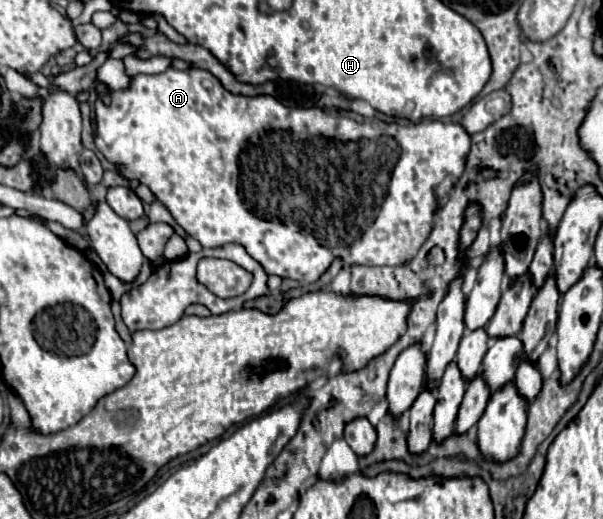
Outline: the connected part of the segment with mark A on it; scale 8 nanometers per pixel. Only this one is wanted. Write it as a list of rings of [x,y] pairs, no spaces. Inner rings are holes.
[[[167,68],[167,70],[161,72],[161,74],[137,74],[137,76],[133,76],[129,88],[123,88],[123,90],[117,90],[117,92],[111,94],[111,104],[103,104],[103,102],[99,102],[99,100],[95,102],[95,120],[97,120],[97,138],[95,138],[95,144],[97,144],[97,148],[105,154],[105,158],[107,158],[109,162],[121,164],[119,172],[121,172],[125,178],[137,178],[139,182],[147,184],[149,190],[155,194],[155,198],[173,214],[173,218],[177,220],[177,224],[179,224],[189,236],[193,236],[195,240],[199,240],[203,248],[215,248],[215,246],[221,248],[221,246],[225,246],[225,244],[241,244],[241,246],[247,250],[247,254],[249,254],[251,258],[255,258],[269,276],[271,276],[271,274],[277,274],[277,276],[281,276],[281,278],[297,280],[299,284],[311,284],[311,282],[317,282],[317,280],[319,280],[319,276],[331,266],[331,262],[333,262],[339,254],[341,254],[343,262],[347,262],[347,264],[369,264],[369,266],[403,266],[403,264],[409,264],[409,262],[415,258],[415,254],[419,252],[419,248],[423,246],[423,242],[427,240],[427,236],[431,234],[435,214],[447,204],[451,188],[459,182],[459,176],[461,176],[463,170],[465,170],[465,160],[467,160],[467,154],[469,154],[469,148],[471,148],[471,136],[467,134],[467,130],[465,130],[461,124],[443,124],[443,122],[439,122],[439,120],[421,120],[421,122],[417,122],[417,124],[401,126],[401,124],[395,124],[395,122],[387,124],[387,122],[381,122],[381,120],[377,120],[377,118],[367,118],[367,120],[363,120],[363,122],[357,124],[355,120],[345,118],[345,116],[335,116],[335,114],[327,114],[327,112],[309,112],[309,110],[319,110],[319,108],[287,108],[287,106],[283,106],[281,102],[277,102],[277,100],[275,100],[273,96],[269,96],[269,94],[259,94],[259,96],[231,94],[229,90],[223,88],[223,84],[221,84],[213,74],[209,74],[209,72],[201,70],[201,68],[191,68],[191,70]],[[241,152],[243,152],[243,156],[241,156],[241,196],[245,198],[245,202],[243,202],[243,198],[239,196],[239,164],[237,164],[237,158],[239,158]]]

